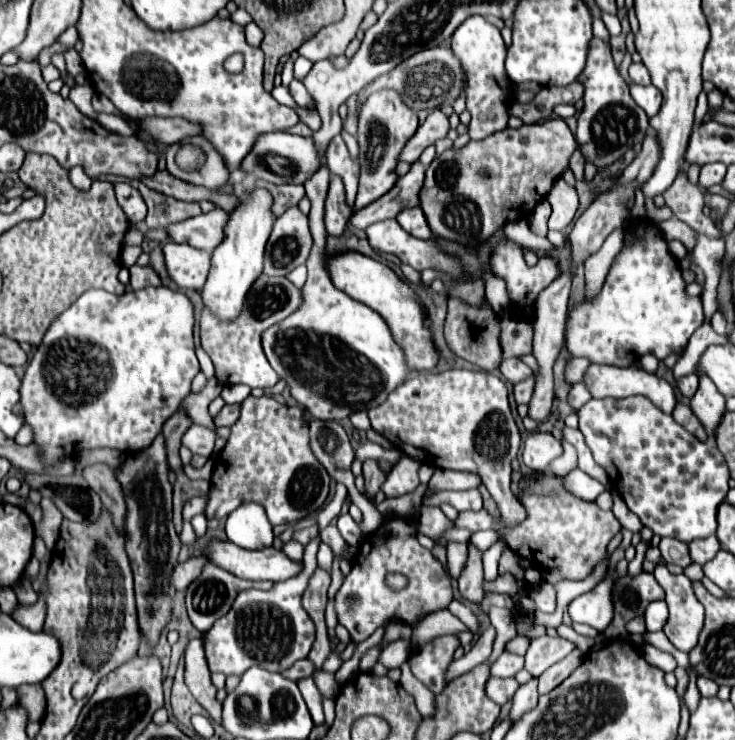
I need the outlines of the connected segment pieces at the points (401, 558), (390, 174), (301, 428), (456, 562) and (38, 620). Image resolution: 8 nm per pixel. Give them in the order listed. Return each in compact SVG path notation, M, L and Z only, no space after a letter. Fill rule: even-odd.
M406 518L388 520L384 526L378 528L376 536L364 538L364 542L358 548L358 554L352 560L350 574L344 578L342 588L334 596L338 624L346 626L354 642L366 640L370 634L374 634L374 630L382 626L382 616L386 616L386 622L402 620L410 626L418 626L418 622L424 616L448 608L450 602L452 602L450 576L446 574L438 558L434 558L430 550L418 544L416 522ZM380 568L388 568L390 572L400 572L408 576L410 584L402 592L392 592L388 586L380 584ZM352 592L356 592L362 598L362 604L354 610L344 604L346 596L350 596Z
M380 90L374 92L362 106L358 114L358 162L360 162L360 176L358 176L358 194L356 194L356 210L372 204L380 196L384 196L398 180L396 164L402 146L414 136L418 128L418 116L404 104L398 92Z
M248 396L224 450L216 458L206 516L224 520L240 504L258 502L264 506L272 526L292 524L318 512L328 498L328 490L330 476L310 450L304 410L280 404L270 396Z
M448 542L446 550L448 550L448 574L454 576L454 578L458 578L458 574L460 574L462 568L464 568L464 562L466 562L468 548L466 548L466 544Z
M16 606L10 616L18 624L26 626L28 630L40 632L43 630L46 614L44 614L44 606L24 606L24 612L18 612L18 606Z

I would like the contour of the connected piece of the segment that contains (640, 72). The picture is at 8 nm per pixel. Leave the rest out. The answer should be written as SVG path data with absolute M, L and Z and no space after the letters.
M634 62L630 66L630 78L632 78L634 84L642 84L642 86L648 86L650 84L650 74L648 74L646 66L640 64L640 62Z

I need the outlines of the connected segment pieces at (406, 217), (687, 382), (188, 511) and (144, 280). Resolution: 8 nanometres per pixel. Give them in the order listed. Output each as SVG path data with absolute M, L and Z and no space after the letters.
M410 208L410 210L402 212L396 220L416 238L422 238L422 240L432 238L432 230L430 230L430 226L422 214L422 208Z
M690 374L690 376L684 376L678 380L678 390L682 392L684 398L692 398L694 392L698 390L698 376Z
M207 495L194 497L184 504L182 516L184 520L191 521L199 510L204 510L207 503Z
M132 266L130 268L130 286L134 290L142 290L142 288L148 288L148 286L160 286L160 276L150 268L142 268L142 266Z

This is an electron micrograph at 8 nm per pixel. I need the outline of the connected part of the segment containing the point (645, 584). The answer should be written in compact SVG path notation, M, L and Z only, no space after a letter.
M642 572L636 578L618 578L614 584L614 618L602 634L608 638L626 638L626 624L644 614L644 608L654 600L664 600L664 590L654 574Z

